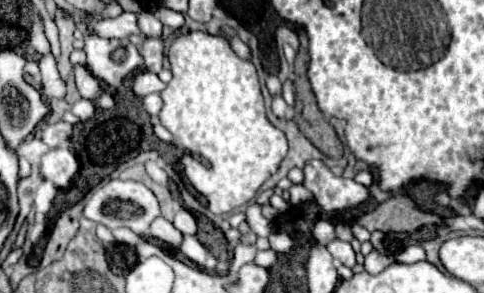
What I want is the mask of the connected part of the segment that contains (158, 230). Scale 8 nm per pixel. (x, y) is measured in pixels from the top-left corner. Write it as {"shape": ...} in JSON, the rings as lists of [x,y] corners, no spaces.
{"shape":[[[157,217],[153,223],[151,223],[151,235],[171,247],[179,247],[181,241],[183,241],[183,233],[179,229],[173,227],[171,221],[167,221],[165,217]]]}

